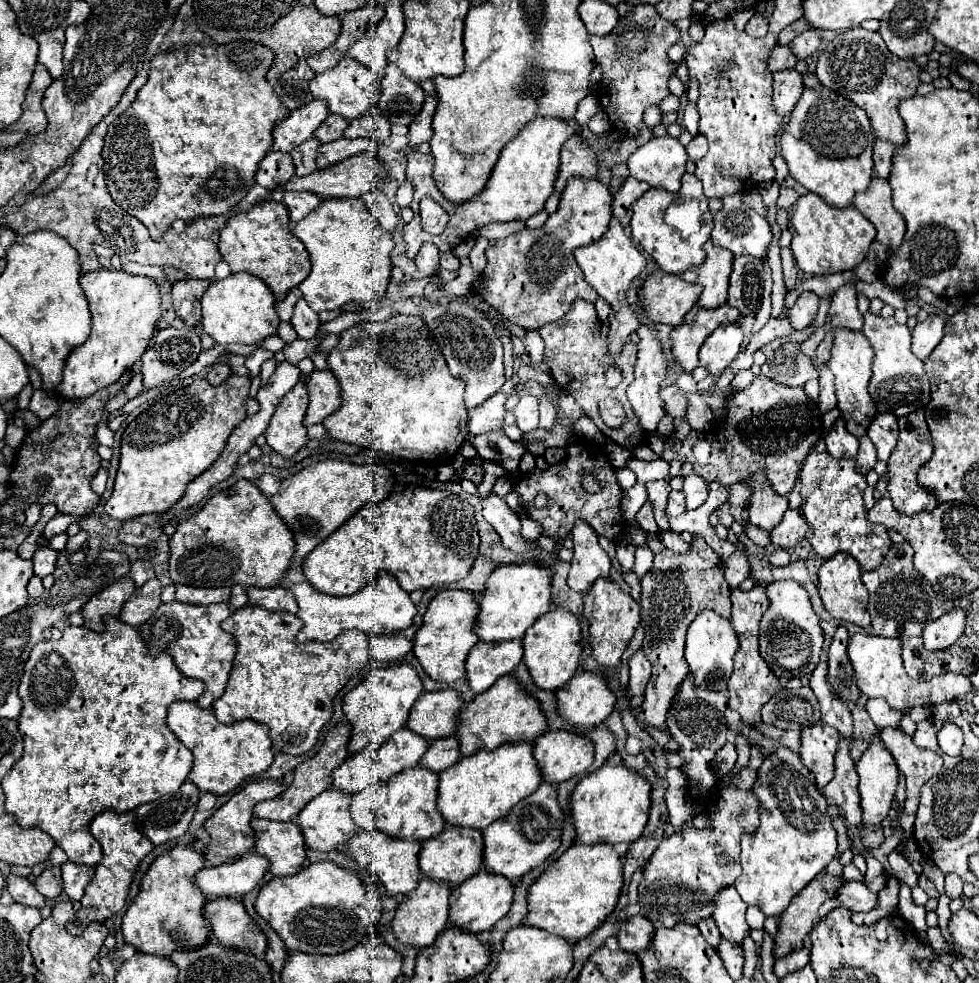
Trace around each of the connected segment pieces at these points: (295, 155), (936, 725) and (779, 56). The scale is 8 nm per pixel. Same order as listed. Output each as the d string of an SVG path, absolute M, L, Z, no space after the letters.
M308 139L306 143L298 145L290 155L294 159L294 165L296 165L296 175L298 177L304 177L304 175L310 175L314 173L318 167L316 167L316 149L320 147L320 141L318 139Z
M924 719L922 723L918 723L918 729L914 733L914 743L918 747L938 751L938 741L936 741L938 729L940 729L940 721L938 719Z
M776 45L770 59L768 59L768 69L782 71L788 67L796 67L796 63L798 63L798 57L794 57L794 53L788 45Z

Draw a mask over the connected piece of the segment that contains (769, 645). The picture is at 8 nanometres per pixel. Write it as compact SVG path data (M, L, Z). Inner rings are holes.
M772 581L766 587L770 607L760 621L760 655L778 679L808 677L816 669L822 653L824 631L820 617L812 609L808 591L796 581Z

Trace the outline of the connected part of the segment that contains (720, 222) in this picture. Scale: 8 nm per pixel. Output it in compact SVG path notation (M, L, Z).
M742 193L736 195L726 195L722 197L722 211L718 211L714 215L714 231L712 231L712 241L720 247L730 249L734 255L752 255L752 257L766 257L768 255L768 245L772 239L770 233L770 225L768 221L758 215L756 211L752 211L750 207L746 207L746 203L742 201Z

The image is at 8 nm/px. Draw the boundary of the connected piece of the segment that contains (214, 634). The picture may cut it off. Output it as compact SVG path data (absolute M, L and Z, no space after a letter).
M166 603L160 605L154 617L150 617L142 627L140 635L150 651L152 657L158 657L160 653L168 653L176 667L192 679L200 679L206 683L204 695L196 701L198 707L210 709L210 705L224 693L228 675L232 669L232 659L236 655L236 643L232 641L232 635L220 629L220 623L230 617L230 605L186 605L186 603Z

